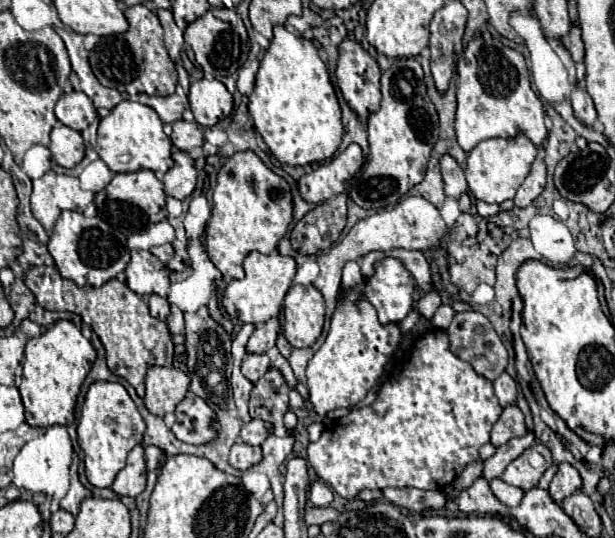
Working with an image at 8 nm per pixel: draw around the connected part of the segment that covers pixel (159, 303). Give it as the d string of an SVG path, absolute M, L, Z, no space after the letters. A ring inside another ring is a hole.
M159 295L149 297L149 309L151 309L151 315L161 321L165 321L169 317L169 301Z

